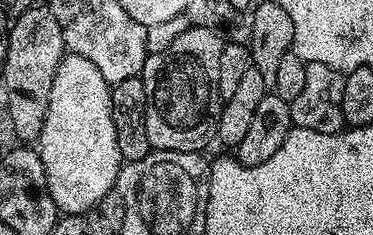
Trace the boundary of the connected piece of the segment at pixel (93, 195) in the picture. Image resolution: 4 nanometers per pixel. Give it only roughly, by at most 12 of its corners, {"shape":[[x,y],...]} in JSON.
{"shape":[[59,62],[37,140],[63,215],[116,190],[112,84]]}

